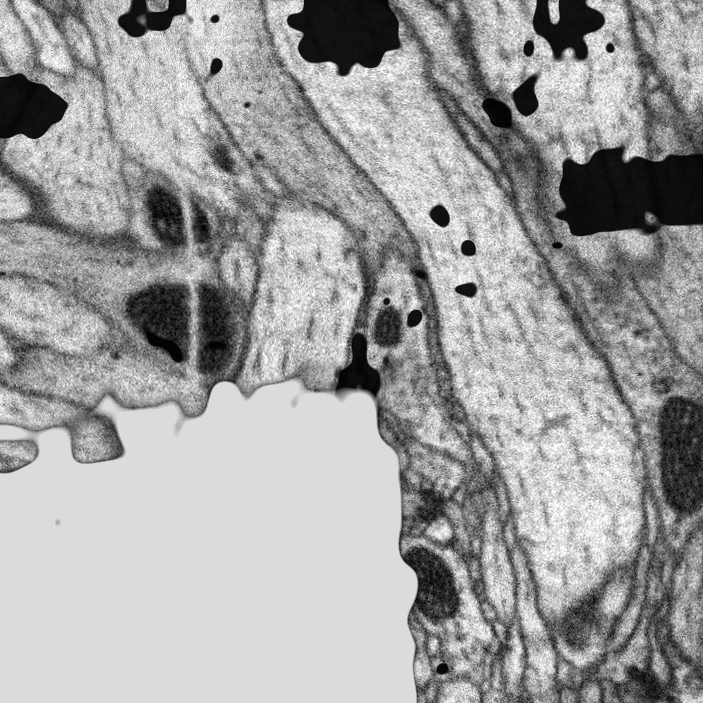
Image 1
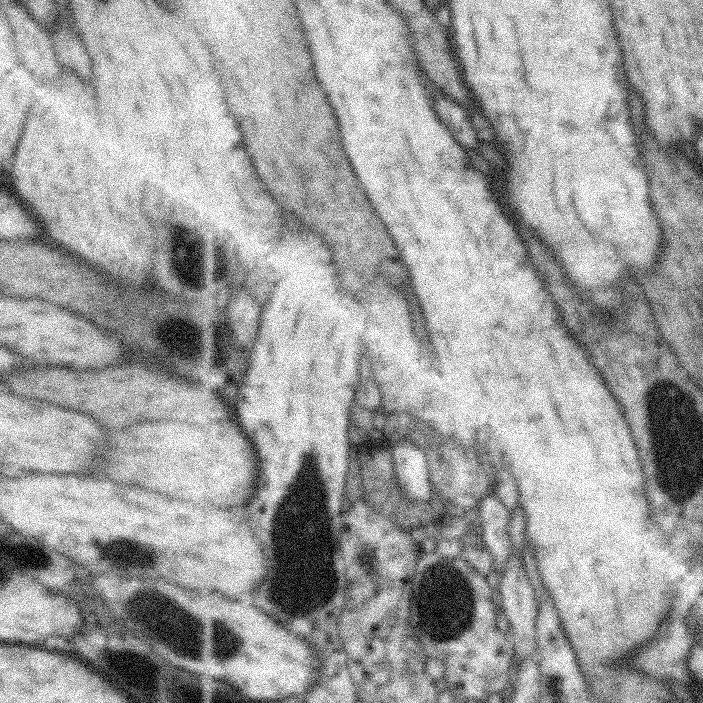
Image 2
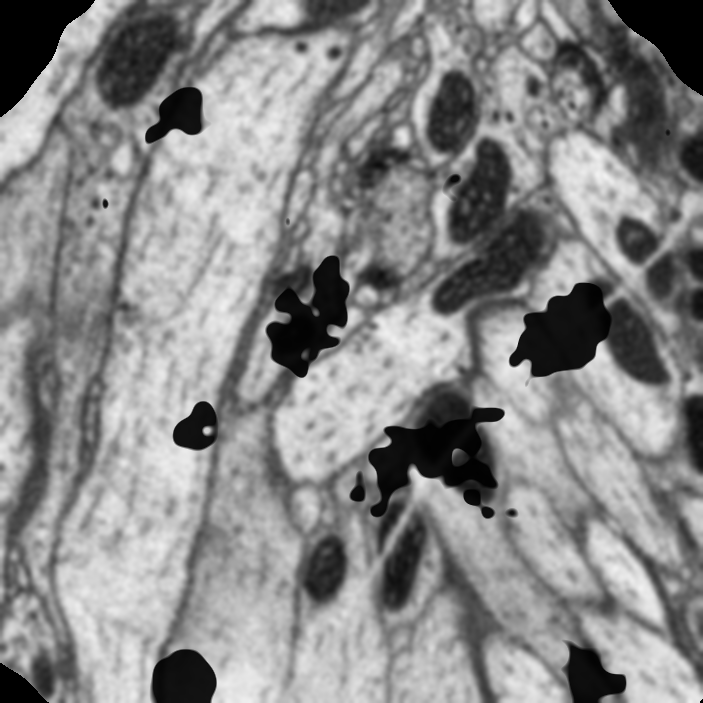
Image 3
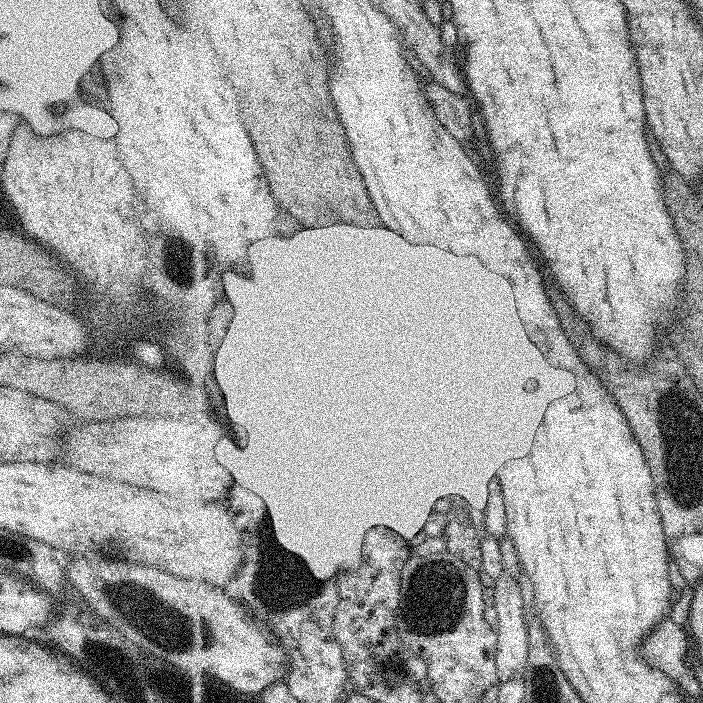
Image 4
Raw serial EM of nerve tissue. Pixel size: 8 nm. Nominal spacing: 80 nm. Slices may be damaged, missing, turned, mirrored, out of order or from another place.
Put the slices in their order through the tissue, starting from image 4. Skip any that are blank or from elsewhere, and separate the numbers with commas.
4, 2, 1, 3

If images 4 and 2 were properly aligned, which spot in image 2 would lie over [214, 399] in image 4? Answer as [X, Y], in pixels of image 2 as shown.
[224, 406]

